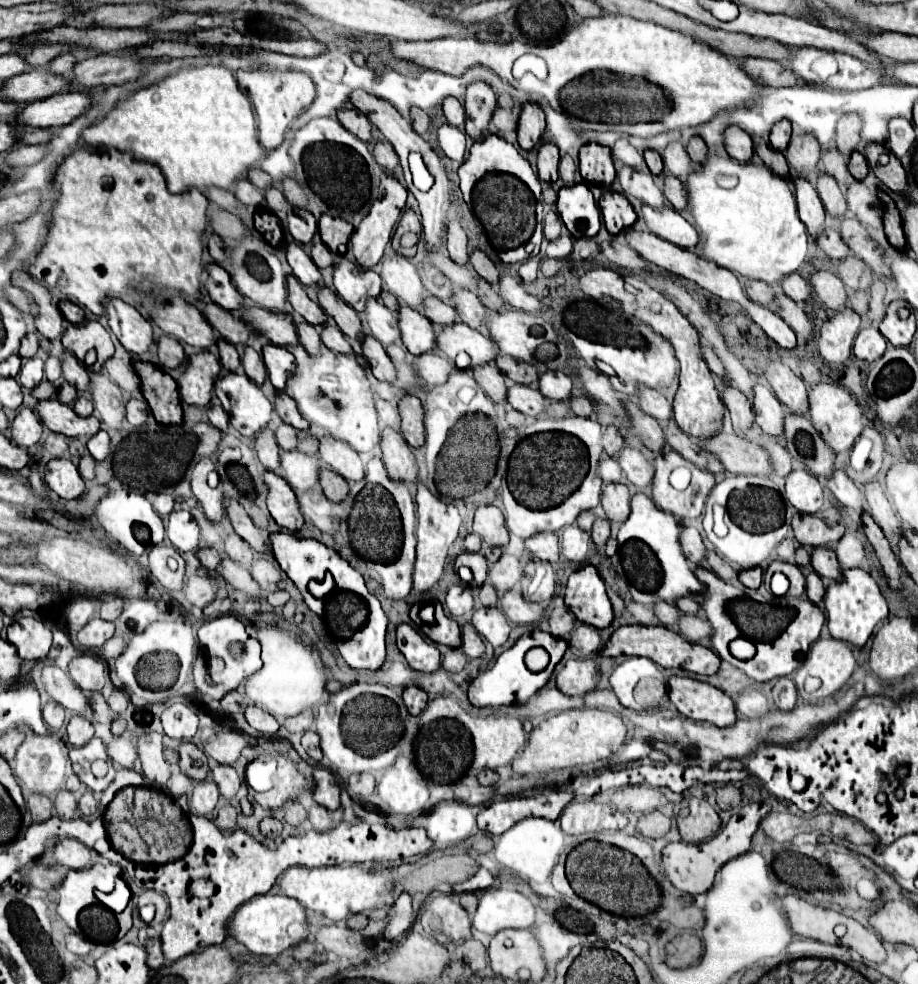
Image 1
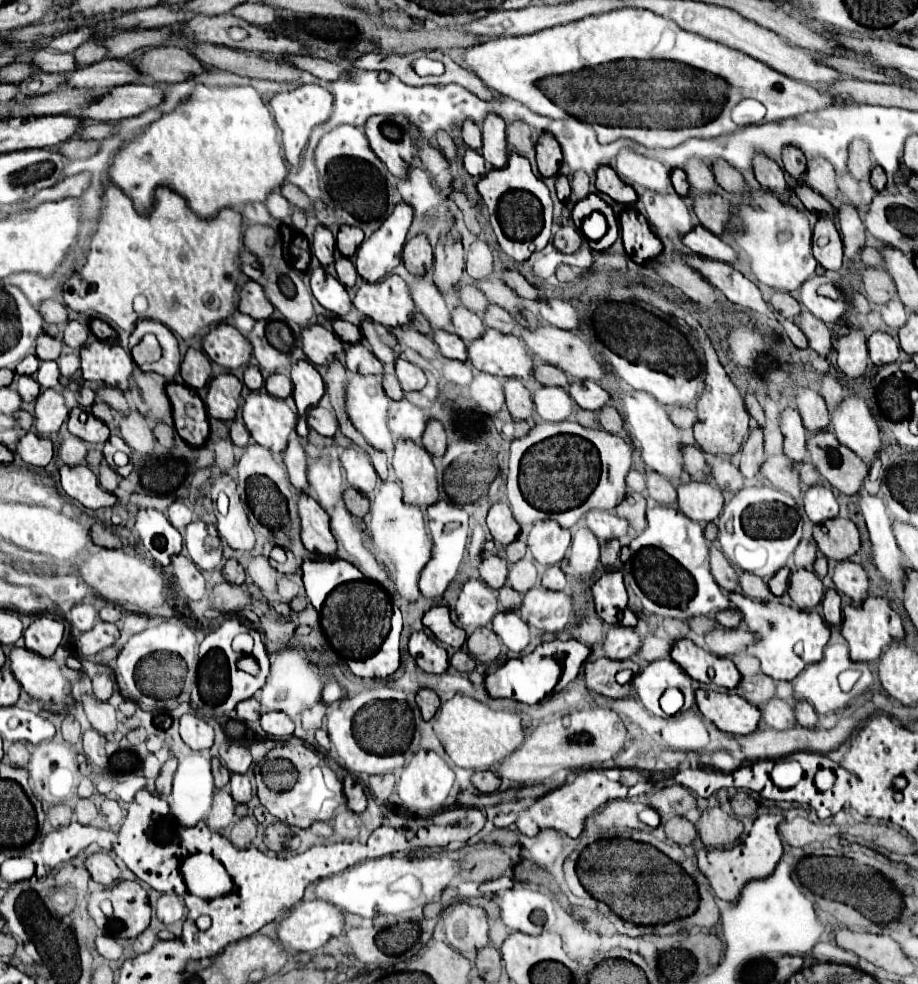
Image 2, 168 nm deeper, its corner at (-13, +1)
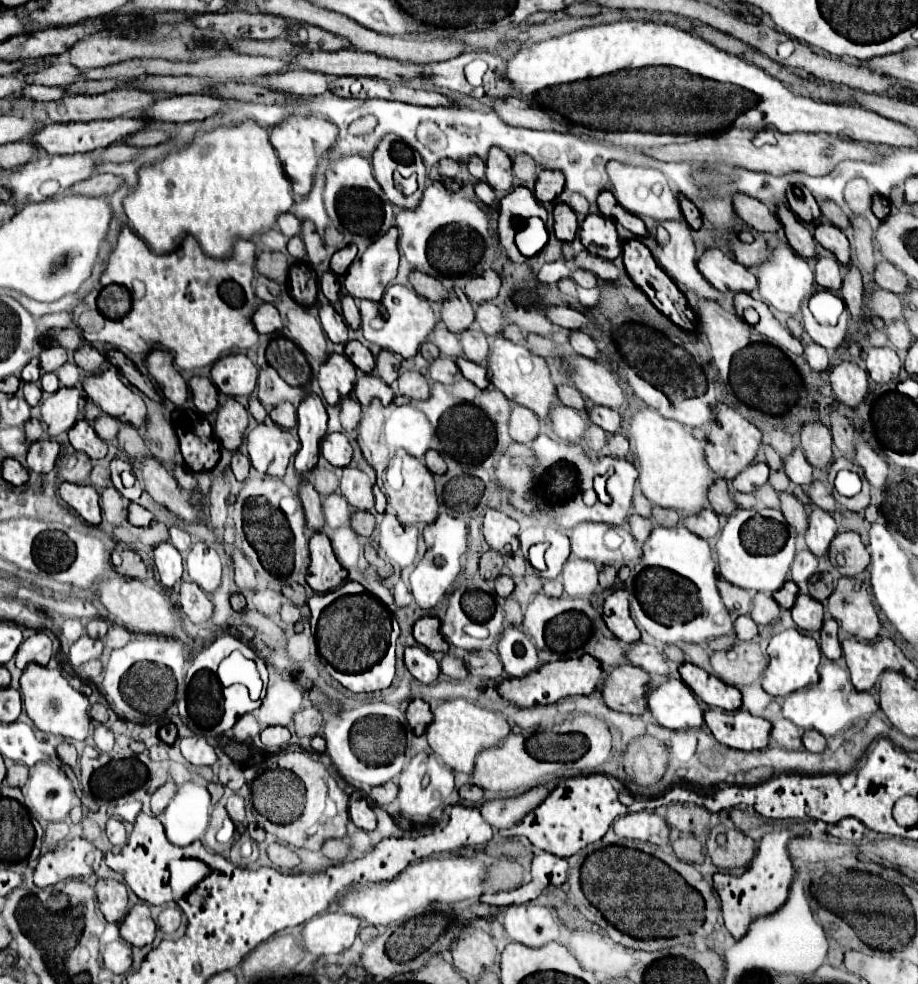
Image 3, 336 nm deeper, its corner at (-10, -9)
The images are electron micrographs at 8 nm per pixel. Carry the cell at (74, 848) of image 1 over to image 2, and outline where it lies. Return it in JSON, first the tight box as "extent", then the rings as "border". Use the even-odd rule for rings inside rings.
{"extent":[86,853,122,887],"border":[[[96,853],[86,859],[86,869],[90,871],[90,875],[92,875],[92,879],[96,883],[100,883],[104,887],[112,887],[116,881],[122,879],[122,873],[120,873],[120,869],[118,869],[116,863],[114,865],[98,865],[96,859],[98,859]]]}

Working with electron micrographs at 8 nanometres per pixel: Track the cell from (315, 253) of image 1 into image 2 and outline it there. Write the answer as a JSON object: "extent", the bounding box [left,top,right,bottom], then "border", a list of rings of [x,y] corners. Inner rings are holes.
{"extent":[334,257,358,289],"border":[[[338,257],[334,267],[336,267],[336,273],[338,273],[338,281],[342,281],[342,285],[346,289],[354,289],[356,287],[356,279],[358,279],[354,263],[350,259],[346,259],[346,257]]]}

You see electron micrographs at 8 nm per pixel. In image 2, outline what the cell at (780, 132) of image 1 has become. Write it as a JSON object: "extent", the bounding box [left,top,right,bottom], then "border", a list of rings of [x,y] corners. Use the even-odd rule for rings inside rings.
{"extent":[782,147,806,183],"border":[[[786,147],[782,151],[782,161],[784,161],[784,171],[796,181],[802,183],[802,175],[806,171],[806,157],[800,153],[796,147]]]}

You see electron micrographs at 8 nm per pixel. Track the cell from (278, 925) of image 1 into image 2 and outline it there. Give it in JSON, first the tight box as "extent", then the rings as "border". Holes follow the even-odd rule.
{"extent":[278,901,344,951],"border":[[[328,901],[298,903],[278,925],[278,941],[292,951],[316,951],[328,939],[342,935],[344,915]]]}

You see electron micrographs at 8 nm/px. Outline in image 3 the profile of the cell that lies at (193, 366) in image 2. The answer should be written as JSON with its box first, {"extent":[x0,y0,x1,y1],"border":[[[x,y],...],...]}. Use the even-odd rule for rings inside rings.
{"extent":[189,377,219,413],"border":[[[191,377],[189,389],[191,389],[191,399],[193,399],[195,407],[201,413],[211,413],[211,411],[217,409],[219,391],[211,383],[211,379],[207,379],[207,377]]]}

